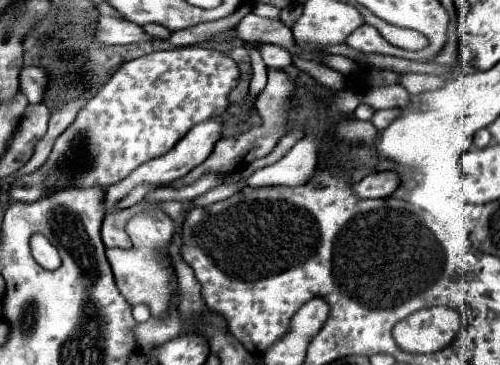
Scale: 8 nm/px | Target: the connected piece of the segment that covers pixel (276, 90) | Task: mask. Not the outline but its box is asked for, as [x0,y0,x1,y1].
[171,69,293,187]

